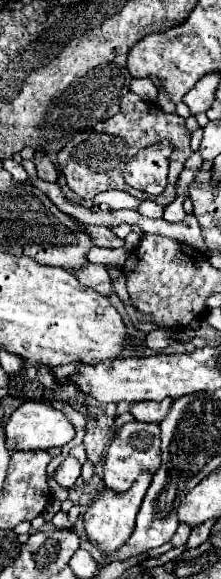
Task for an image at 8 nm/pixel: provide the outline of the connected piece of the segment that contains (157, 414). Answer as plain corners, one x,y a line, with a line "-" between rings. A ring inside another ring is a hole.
164,399
164,401
138,401
138,403
132,403
130,413
134,415
136,421
160,423
164,419
164,415
168,415
168,411
172,409
172,401
174,399

